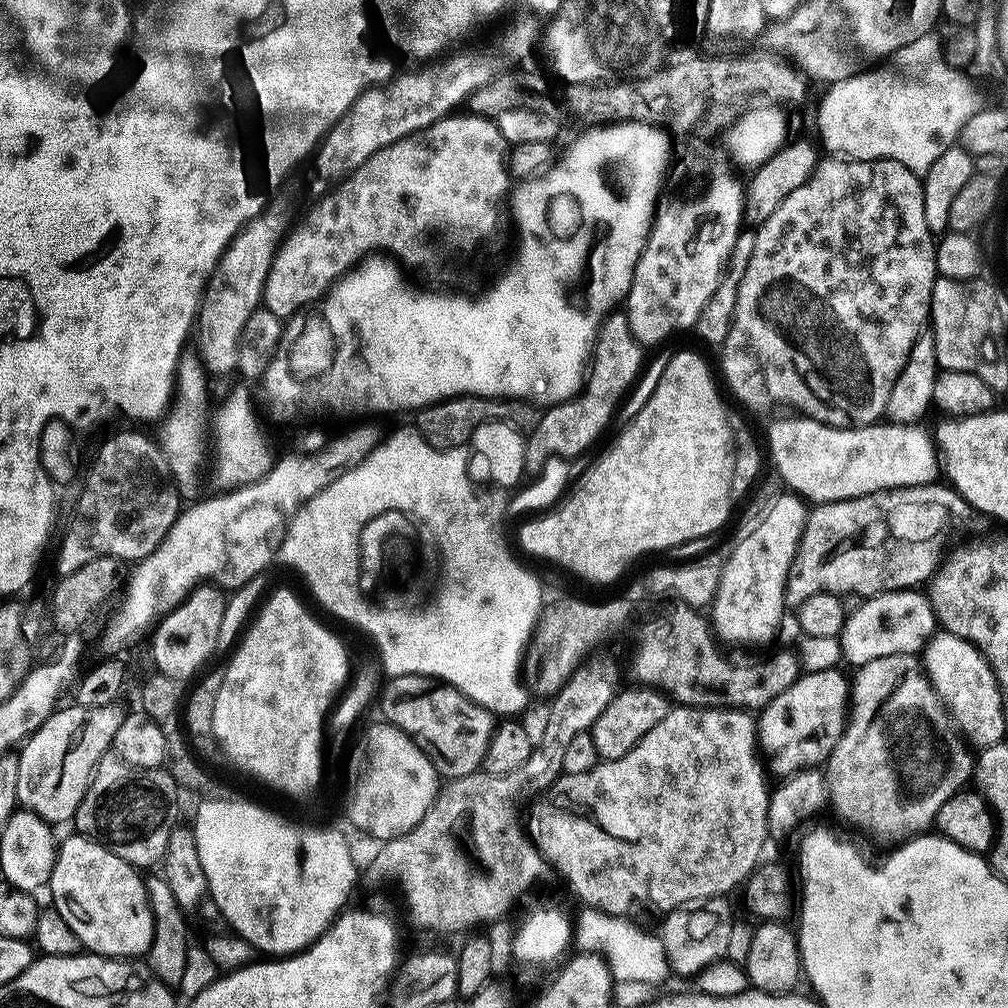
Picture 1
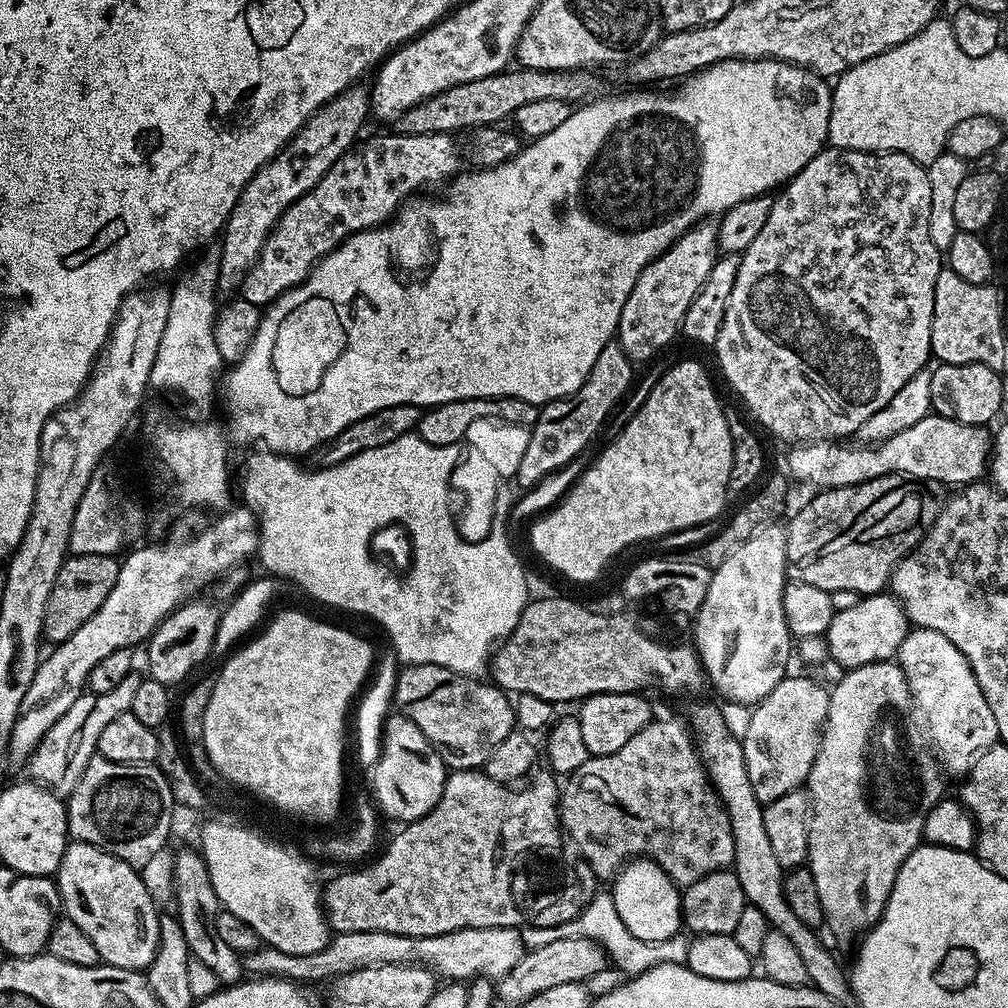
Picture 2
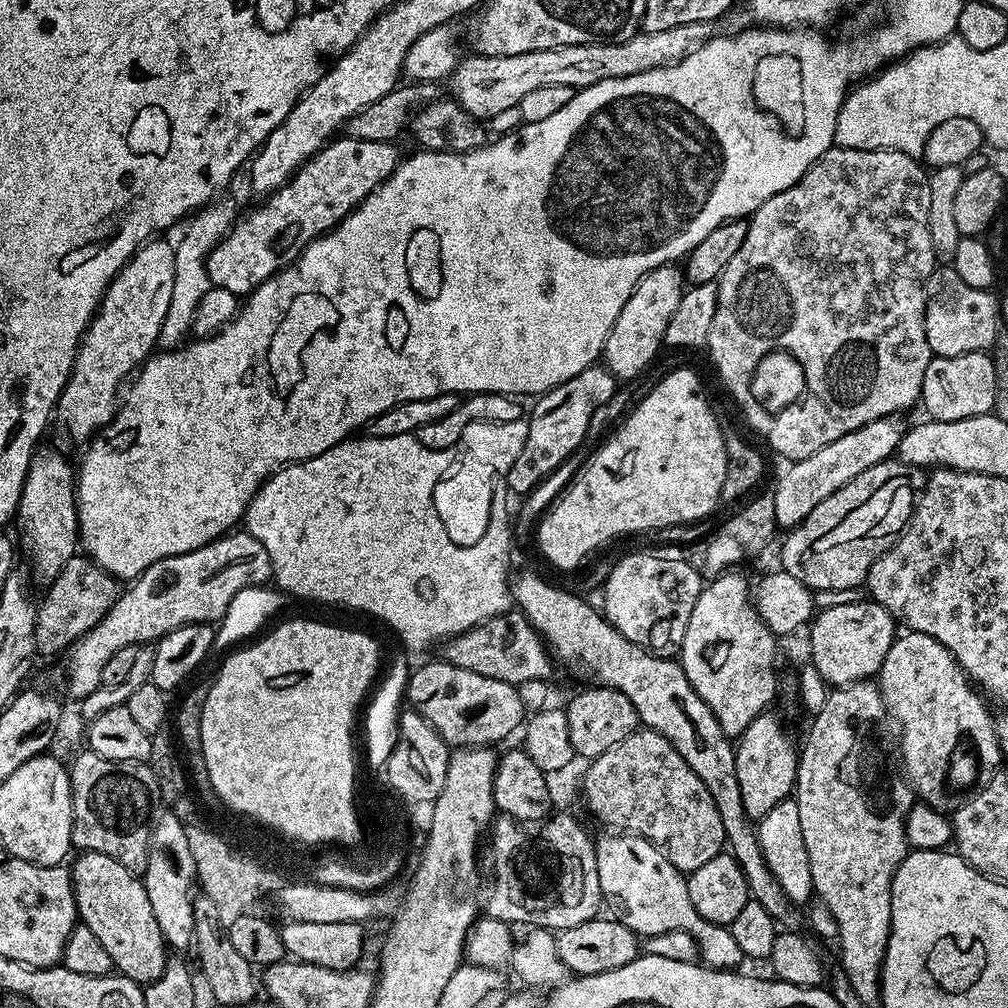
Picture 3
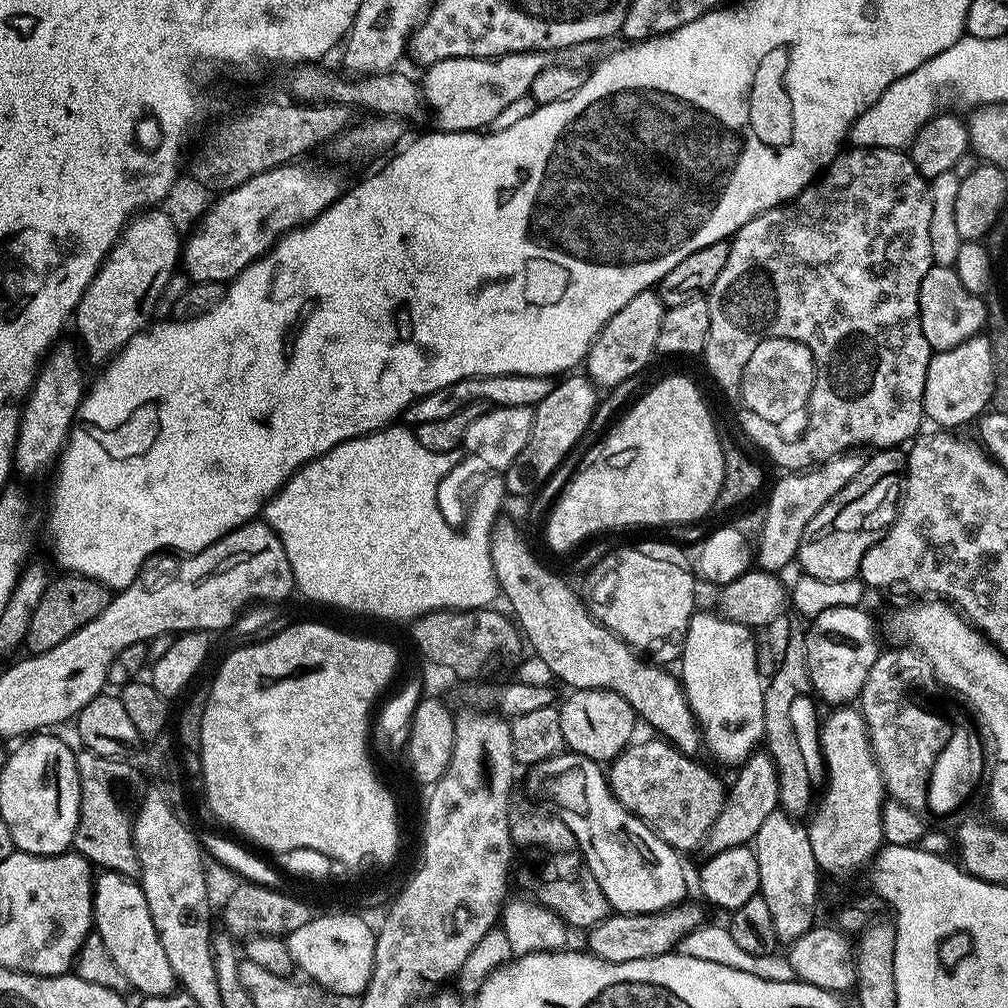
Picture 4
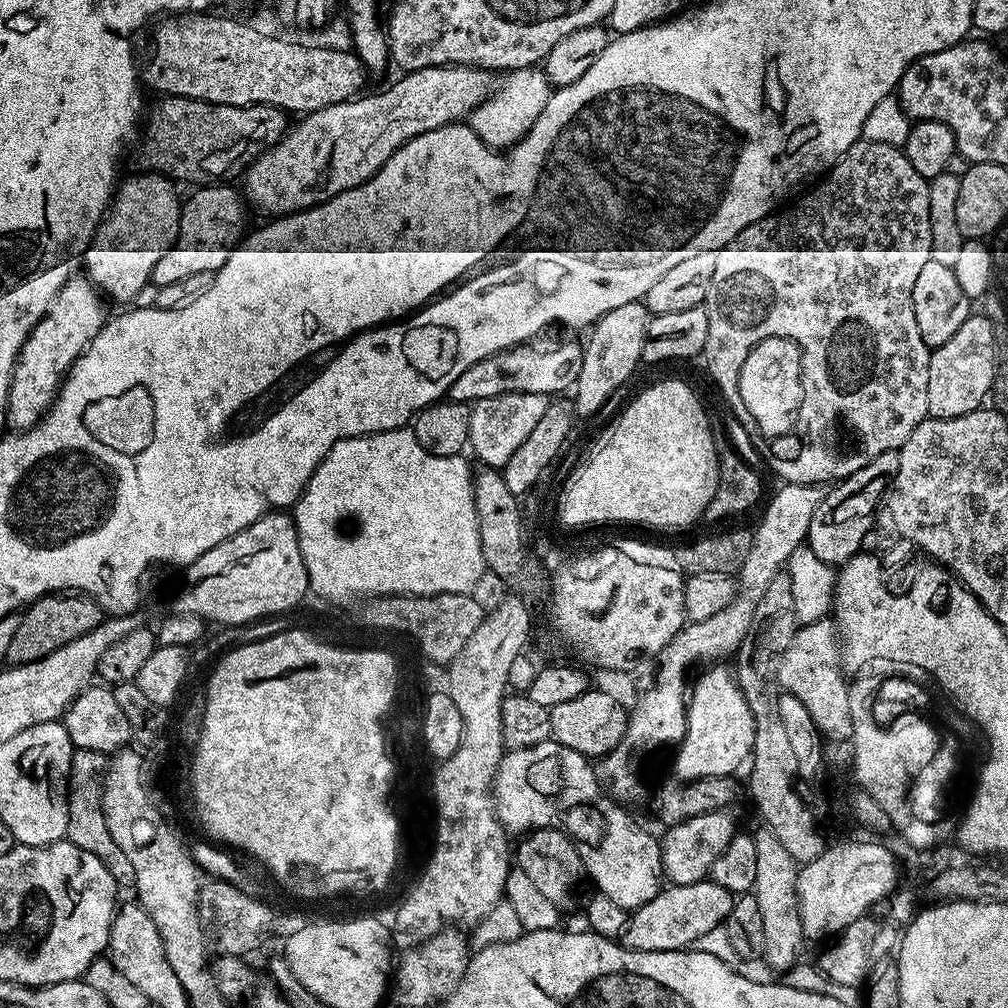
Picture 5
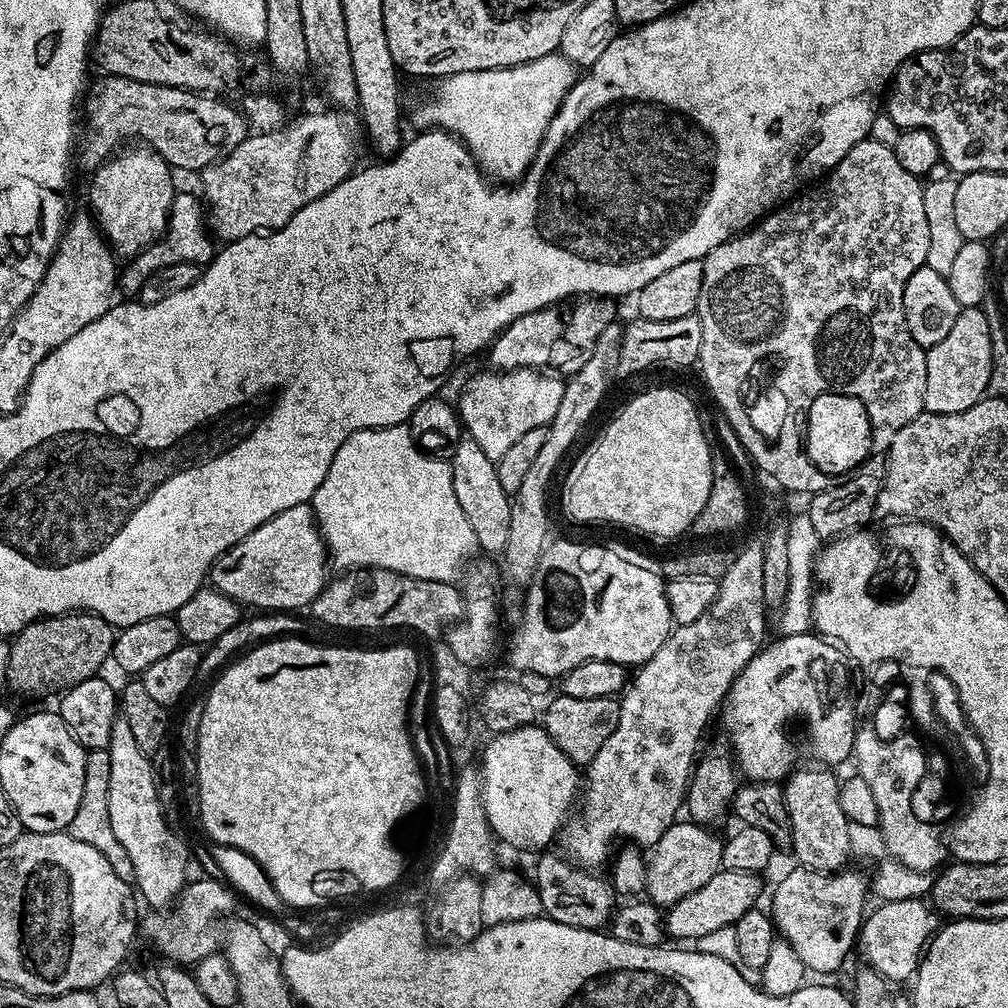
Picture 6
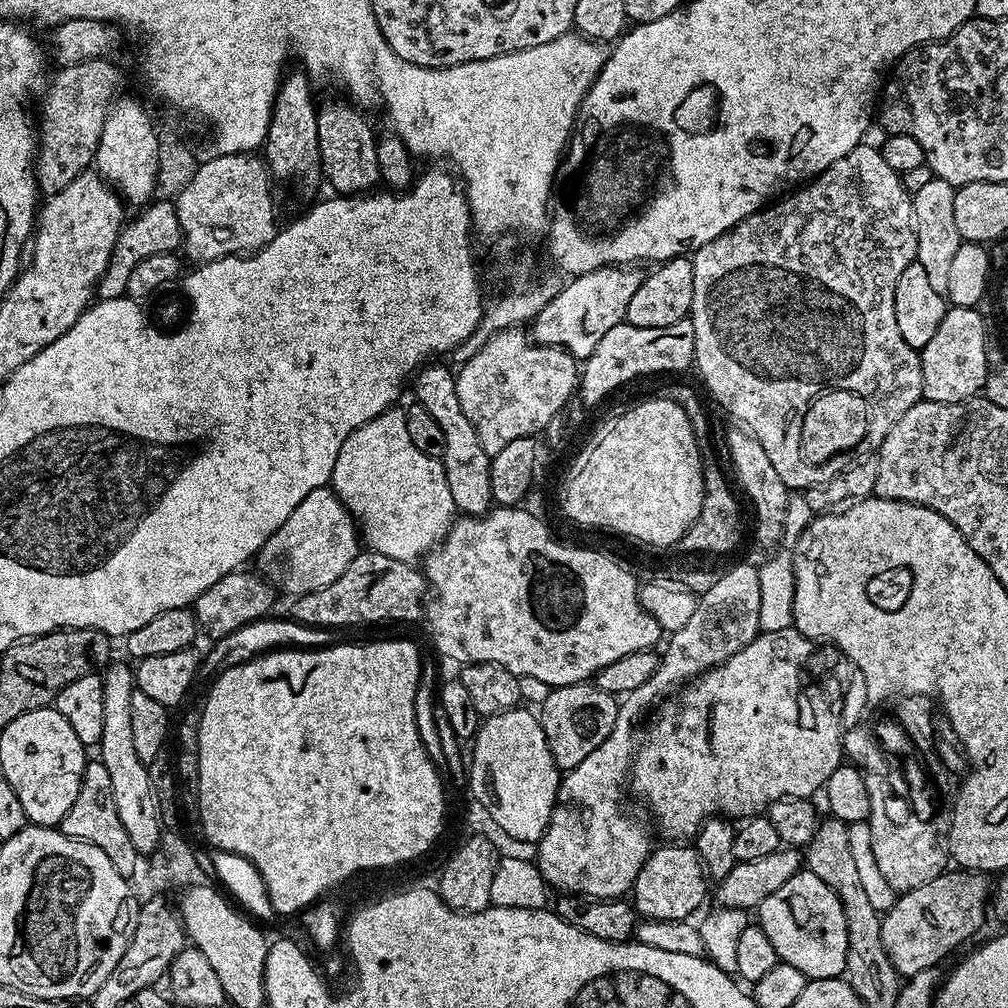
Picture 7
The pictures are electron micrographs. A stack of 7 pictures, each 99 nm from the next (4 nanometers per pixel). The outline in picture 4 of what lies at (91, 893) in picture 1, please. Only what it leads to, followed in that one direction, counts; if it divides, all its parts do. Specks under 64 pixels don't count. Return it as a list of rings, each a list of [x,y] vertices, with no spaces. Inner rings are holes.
[[[101,871],[92,885],[92,919],[94,932],[106,942],[106,950],[110,950],[110,958],[122,970],[133,989],[140,991],[141,997],[165,996],[177,991],[178,985],[174,970],[170,970],[170,958],[166,958],[166,950],[162,950],[162,942],[158,938],[158,930],[154,930],[154,918],[150,918],[150,906],[146,906],[146,894],[140,889],[135,879],[117,872]]]

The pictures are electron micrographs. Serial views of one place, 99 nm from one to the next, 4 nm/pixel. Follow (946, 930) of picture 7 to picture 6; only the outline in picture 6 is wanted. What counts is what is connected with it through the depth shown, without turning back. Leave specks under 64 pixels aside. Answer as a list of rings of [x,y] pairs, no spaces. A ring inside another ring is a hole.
[[[927,899],[906,901],[890,901],[881,903],[878,907],[863,917],[858,942],[860,956],[867,967],[872,968],[878,975],[889,982],[895,980],[911,981],[920,967],[920,957],[929,940],[942,927],[941,913],[932,907]]]

